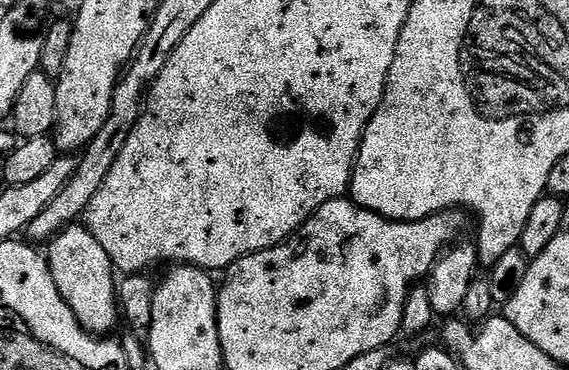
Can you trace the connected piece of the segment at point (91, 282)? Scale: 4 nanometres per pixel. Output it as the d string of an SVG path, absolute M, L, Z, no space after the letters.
M84 224L66 226L48 243L47 261L51 276L63 300L67 300L71 312L75 312L81 326L98 336L112 331L109 329L117 320L119 322L118 279L113 278L115 267L100 238L91 236L91 232Z

